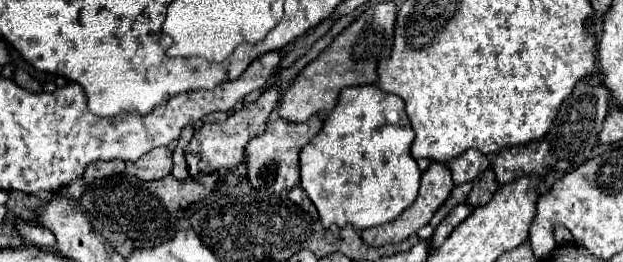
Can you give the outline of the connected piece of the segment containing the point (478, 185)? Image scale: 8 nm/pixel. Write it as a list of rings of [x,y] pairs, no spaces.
[[[491,167],[487,171],[483,171],[483,175],[479,175],[475,181],[473,181],[473,189],[469,193],[469,201],[473,207],[479,207],[479,205],[485,205],[491,201],[491,197],[495,195],[495,191],[499,189],[499,183],[495,179],[495,173],[491,171]]]

